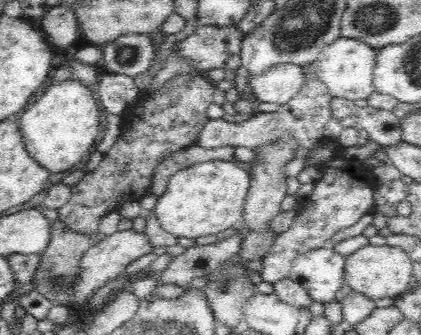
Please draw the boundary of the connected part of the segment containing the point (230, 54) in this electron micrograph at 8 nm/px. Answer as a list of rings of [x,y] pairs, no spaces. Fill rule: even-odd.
[[[198,26],[193,35],[180,42],[181,57],[189,59],[191,66],[202,74],[209,69],[230,69],[234,71],[241,66],[241,43],[245,35],[237,26],[218,28],[215,26]]]

